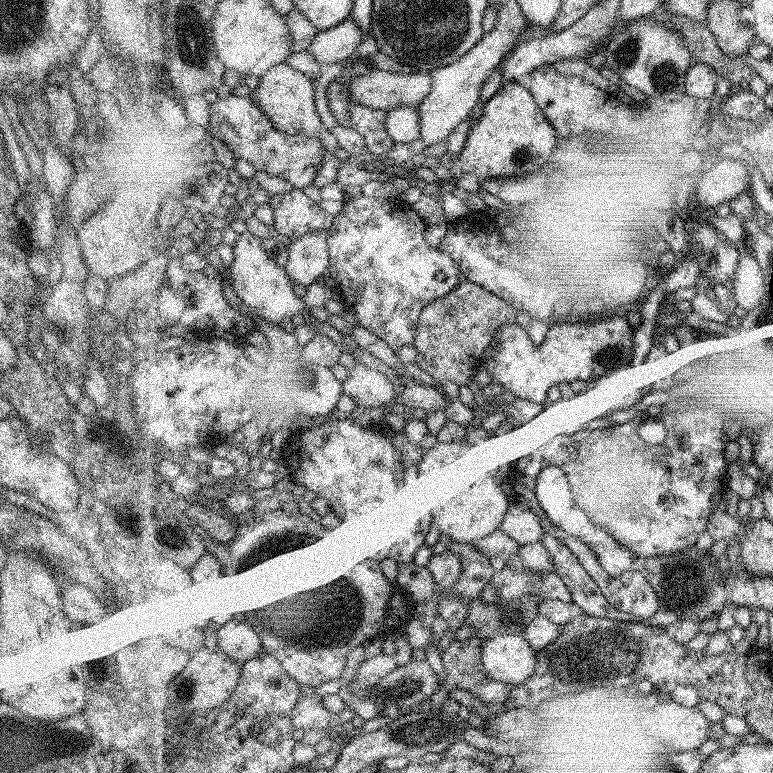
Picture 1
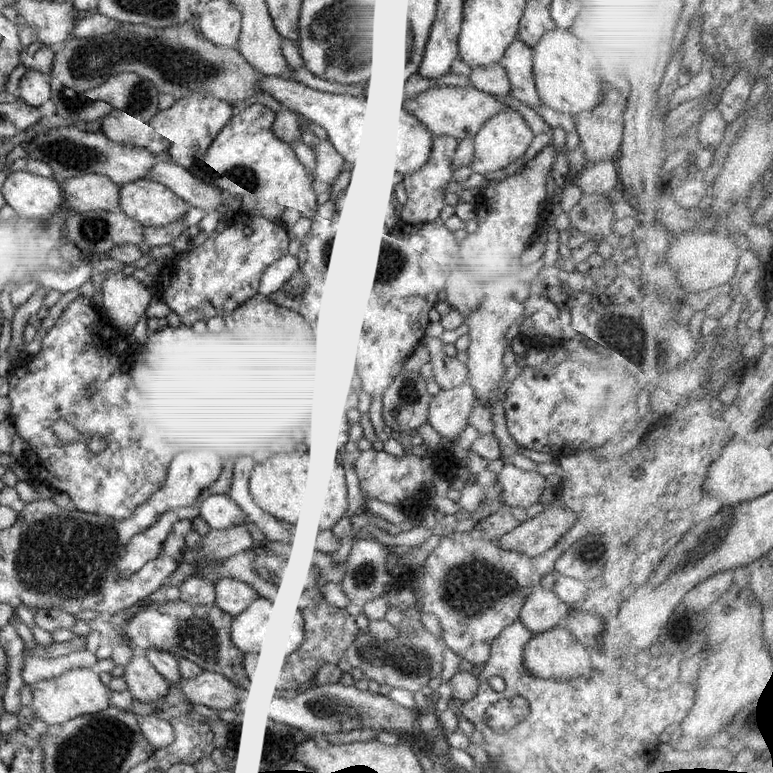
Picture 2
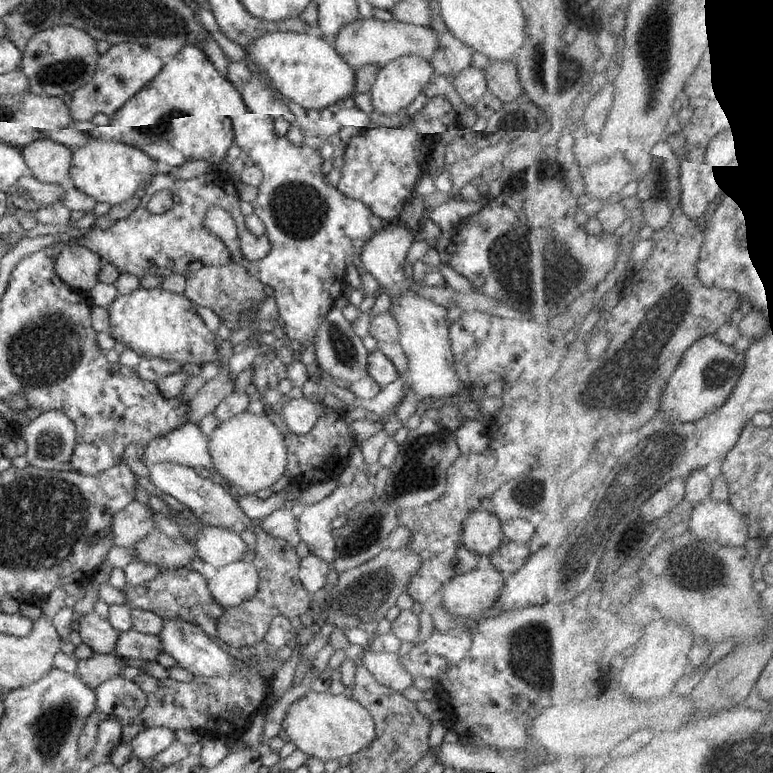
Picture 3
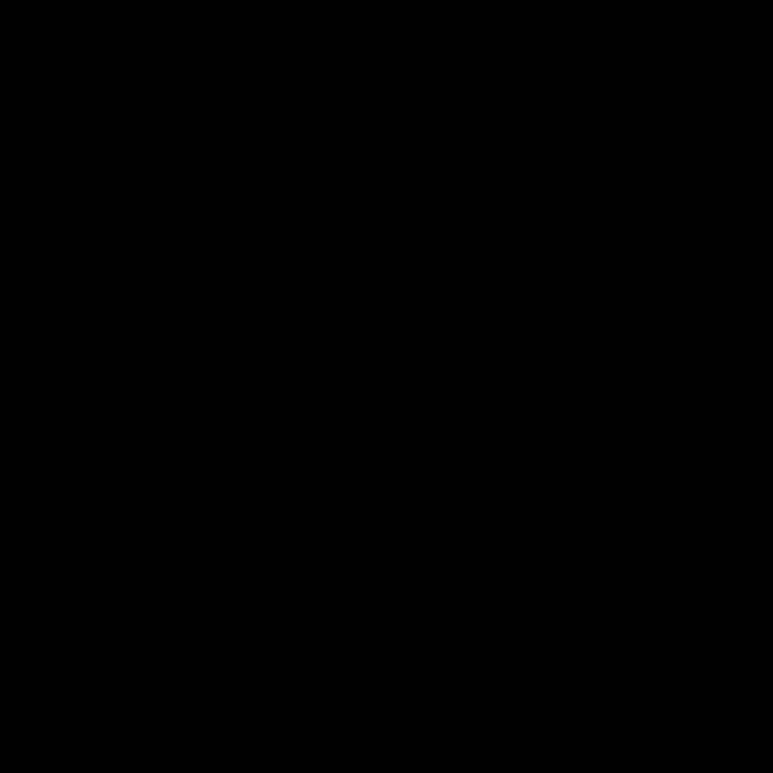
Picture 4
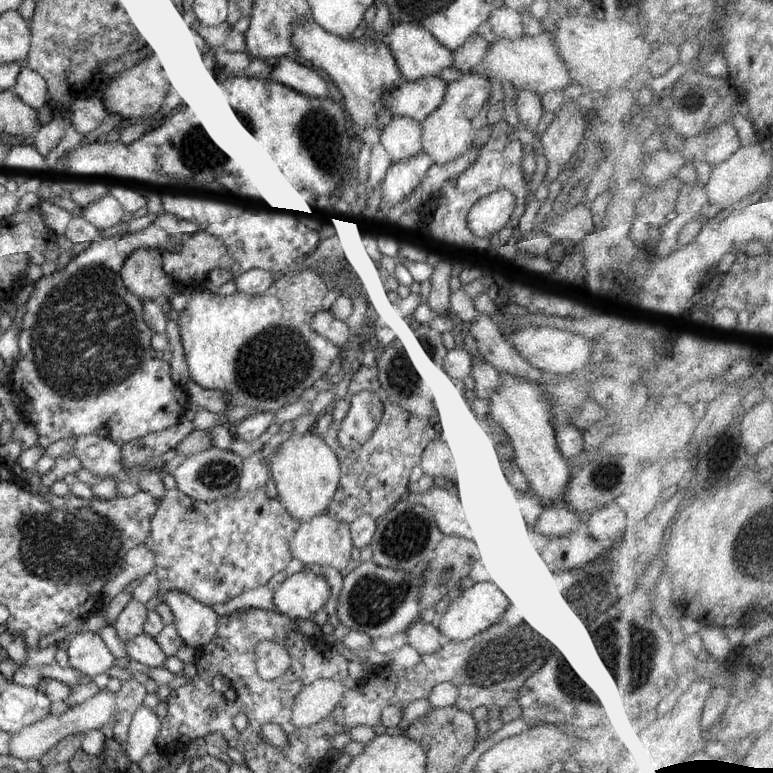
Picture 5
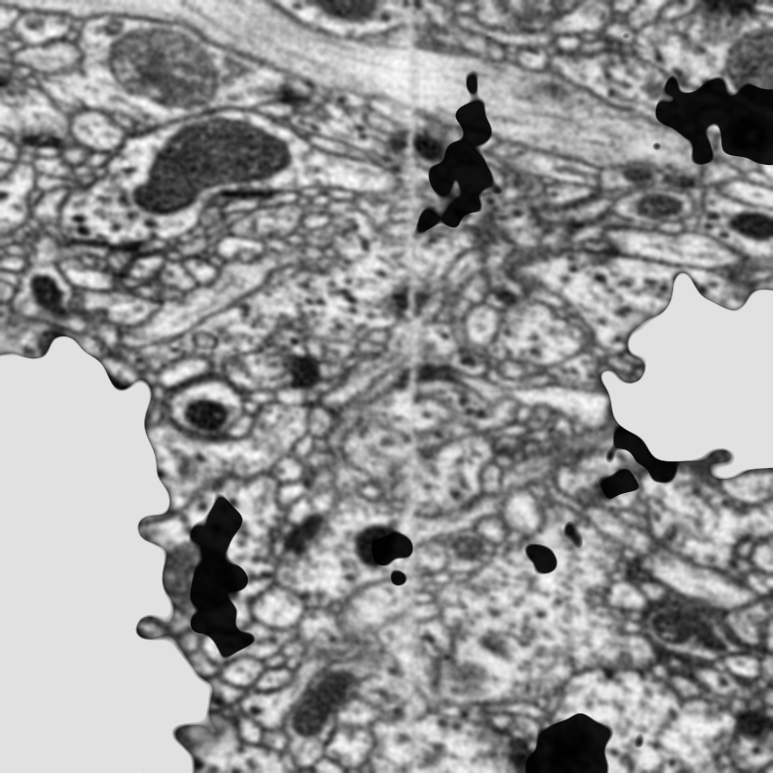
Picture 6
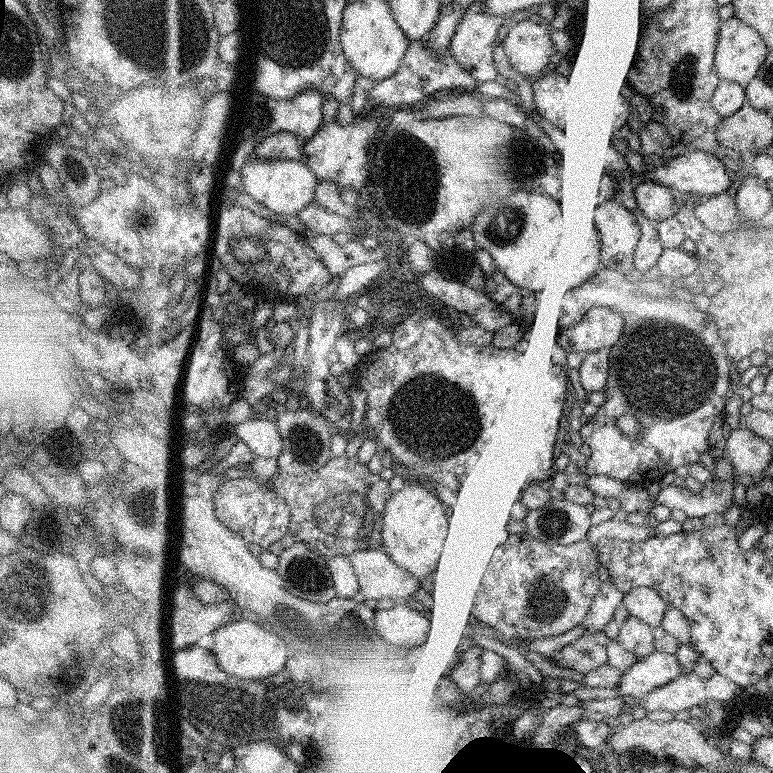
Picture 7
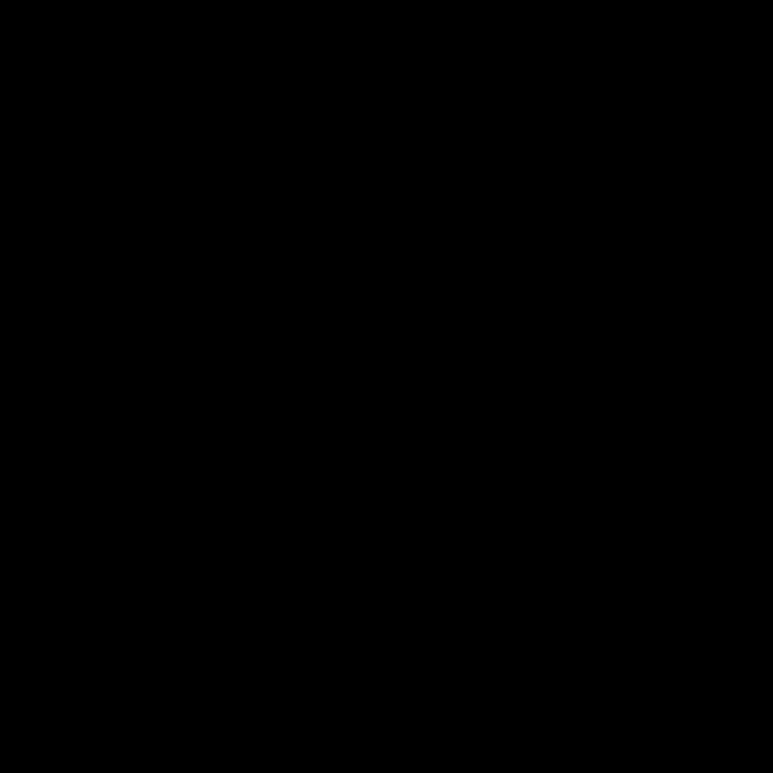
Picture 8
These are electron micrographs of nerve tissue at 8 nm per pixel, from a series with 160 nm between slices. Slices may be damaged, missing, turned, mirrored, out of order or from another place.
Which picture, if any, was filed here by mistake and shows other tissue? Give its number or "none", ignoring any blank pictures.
6

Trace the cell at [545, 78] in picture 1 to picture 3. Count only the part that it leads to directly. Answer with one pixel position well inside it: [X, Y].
[119, 74]

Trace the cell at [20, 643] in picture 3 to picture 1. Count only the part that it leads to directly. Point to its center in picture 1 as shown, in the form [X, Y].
[681, 729]

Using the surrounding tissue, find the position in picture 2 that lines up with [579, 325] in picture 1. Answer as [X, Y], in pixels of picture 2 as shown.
[158, 326]

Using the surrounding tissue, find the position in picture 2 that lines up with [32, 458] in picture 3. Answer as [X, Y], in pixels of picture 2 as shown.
[77, 491]

